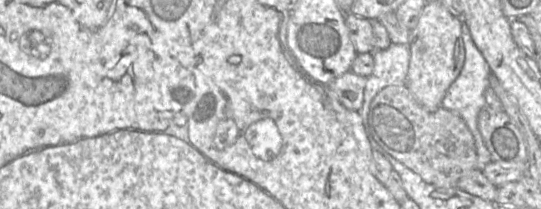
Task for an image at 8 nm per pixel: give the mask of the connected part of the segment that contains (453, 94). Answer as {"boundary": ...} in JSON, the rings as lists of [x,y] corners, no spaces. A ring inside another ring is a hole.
{"boundary":[[[462,18],[461,21],[461,36],[465,50],[465,61],[458,77],[447,90],[441,102],[441,107],[455,112],[464,120],[474,139],[477,152],[478,169],[482,170],[484,166],[491,161],[491,156],[483,142],[482,136],[478,129],[477,121],[480,110],[487,105],[484,92],[486,88],[490,86],[491,71],[482,53],[476,47],[468,26]]]}

